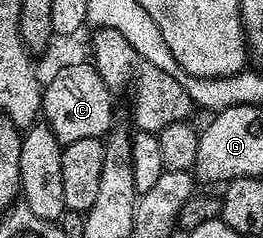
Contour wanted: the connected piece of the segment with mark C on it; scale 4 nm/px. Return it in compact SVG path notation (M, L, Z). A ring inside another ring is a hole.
M91 63L72 64L69 68L64 68L52 81L45 83L42 88L44 103L42 105L43 123L50 126L50 130L58 138L58 142L63 146L70 142L78 142L78 138L101 138L109 131L112 120L112 96L113 89L102 82L102 78L97 74Z

